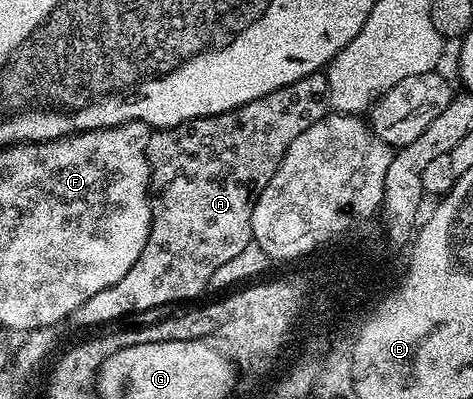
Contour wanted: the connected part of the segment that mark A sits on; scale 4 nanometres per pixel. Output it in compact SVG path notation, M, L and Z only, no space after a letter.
M325 73L309 74L306 78L296 80L284 88L272 91L271 94L266 94L262 98L239 106L237 110L230 110L226 114L212 114L208 118L196 118L192 122L182 123L181 126L162 128L151 133L150 144L146 147L146 155L150 161L150 235L144 244L144 252L140 252L140 260L136 260L136 264L132 264L132 268L128 268L128 276L124 276L124 280L120 280L112 288L104 288L104 292L96 292L96 296L84 300L84 304L75 308L72 322L78 326L98 326L101 322L114 322L117 318L124 317L125 314L138 314L141 310L154 310L157 306L168 305L169 302L182 302L185 298L194 298L197 294L207 293L209 277L216 272L216 268L221 268L228 260L235 259L252 242L254 236L252 212L256 200L260 196L260 192L264 192L264 188L270 183L272 176L276 176L292 140L296 140L296 136L300 136L300 132L312 128L312 124L316 124L321 118L326 117L328 113L326 94L328 95L328 87Z

